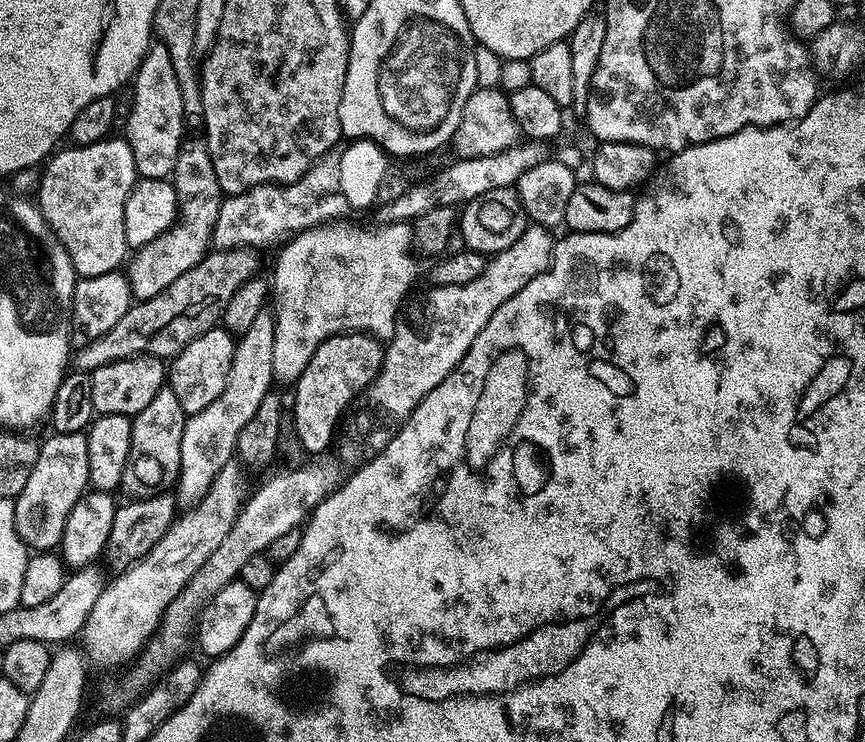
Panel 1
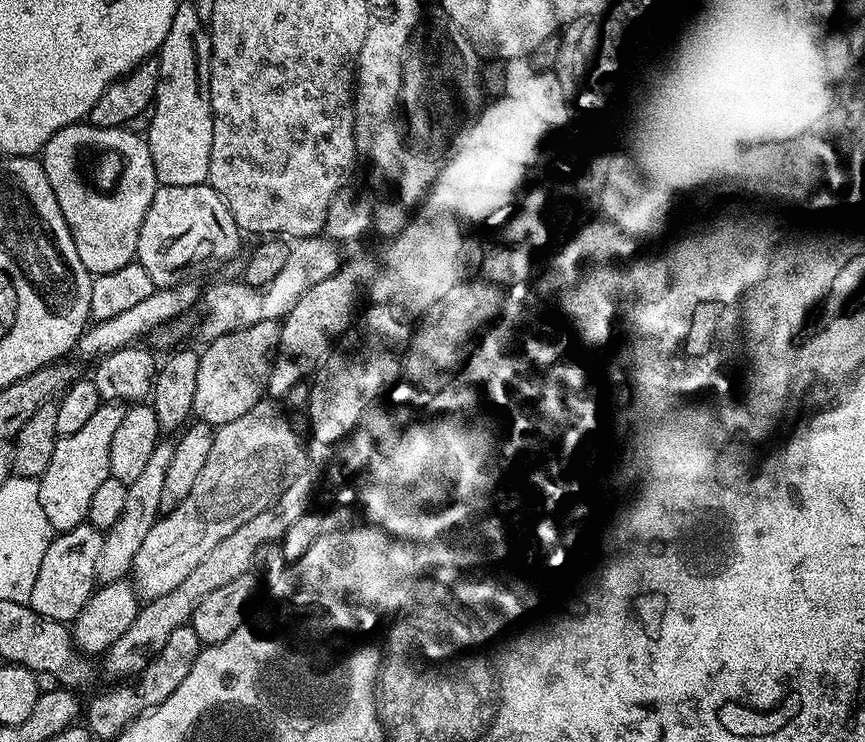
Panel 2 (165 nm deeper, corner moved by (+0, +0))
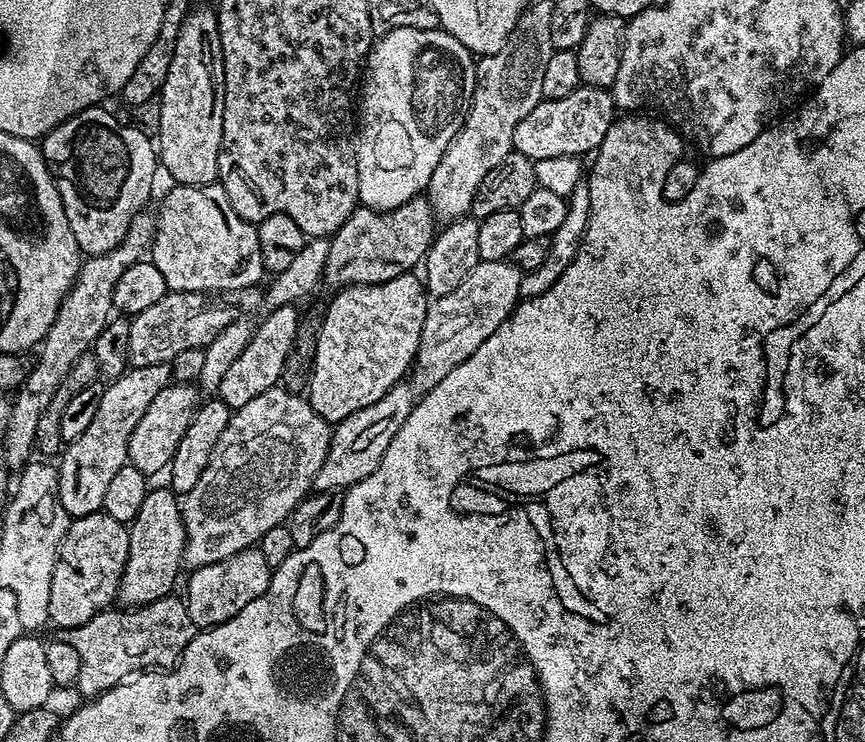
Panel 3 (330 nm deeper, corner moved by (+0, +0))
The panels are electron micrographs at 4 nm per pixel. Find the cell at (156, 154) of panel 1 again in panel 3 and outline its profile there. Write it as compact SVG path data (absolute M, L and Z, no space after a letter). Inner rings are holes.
M189 7L188 17L178 30L178 42L174 45L174 59L170 61L170 74L158 97L160 104L160 144L158 140L158 160L173 176L176 184L217 183L218 154L222 146L222 114L224 94L218 90L218 82L224 78L224 59L220 53L220 31L216 21L216 8Z

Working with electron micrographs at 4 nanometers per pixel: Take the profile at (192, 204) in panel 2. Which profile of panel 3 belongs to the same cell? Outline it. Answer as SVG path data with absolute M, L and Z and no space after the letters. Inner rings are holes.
M219 183L214 184L176 184L164 196L160 212L156 216L156 233L152 239L150 259L162 278L166 278L169 292L203 292L205 294L224 294L220 292L240 292L252 288L266 276L260 239L256 224L244 220L230 206L230 198Z

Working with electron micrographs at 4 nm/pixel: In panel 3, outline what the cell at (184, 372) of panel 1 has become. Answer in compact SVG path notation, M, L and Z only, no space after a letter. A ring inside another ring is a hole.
M283 305L267 313L265 320L262 319L256 325L256 333L253 340L246 346L242 354L239 354L230 365L230 370L223 375L218 398L226 402L230 409L238 409L246 406L258 398L266 390L277 387L280 384L282 366L286 362L286 354L290 354L290 346L294 346L294 338L298 326L302 323L302 316L295 312L293 305Z

